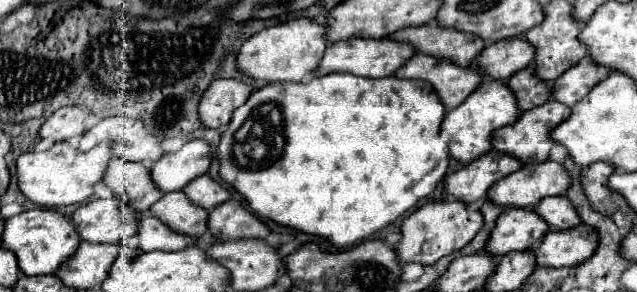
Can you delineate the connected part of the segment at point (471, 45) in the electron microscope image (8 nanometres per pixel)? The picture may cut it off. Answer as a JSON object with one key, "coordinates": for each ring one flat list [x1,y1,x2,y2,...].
{"coordinates":[[422,24,414,28,402,28,390,36,392,40,410,42,418,52,448,58,458,66,472,64,480,52,484,50,486,42,480,36,460,32,456,28,444,28,438,24]]}

